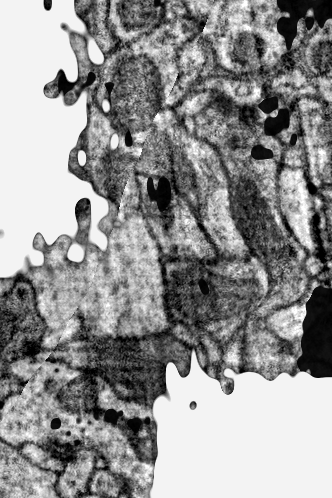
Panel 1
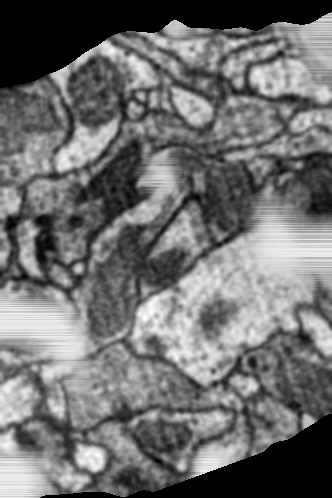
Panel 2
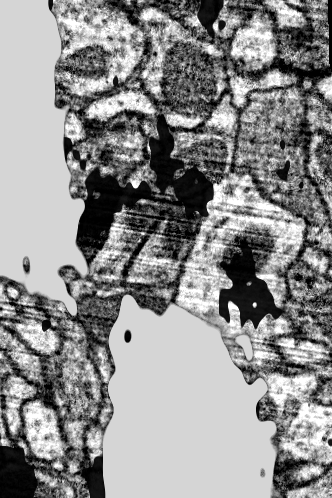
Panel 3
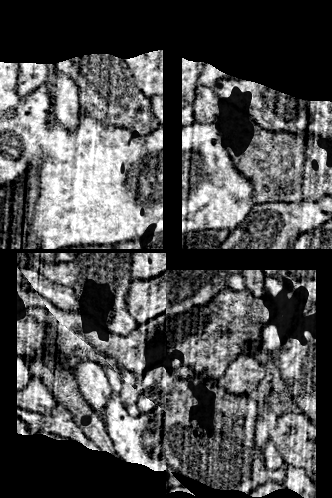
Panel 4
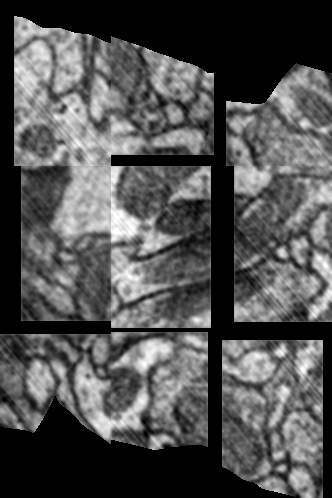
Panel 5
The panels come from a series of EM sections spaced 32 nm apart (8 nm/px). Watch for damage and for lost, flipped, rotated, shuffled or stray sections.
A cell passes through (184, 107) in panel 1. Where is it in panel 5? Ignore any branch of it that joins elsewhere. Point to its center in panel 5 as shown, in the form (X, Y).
(299, 250)

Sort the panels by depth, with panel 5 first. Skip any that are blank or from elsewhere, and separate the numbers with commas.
5, 4, 3, 2, 1

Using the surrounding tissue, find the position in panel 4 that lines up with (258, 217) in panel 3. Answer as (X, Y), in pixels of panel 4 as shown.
(214, 171)

